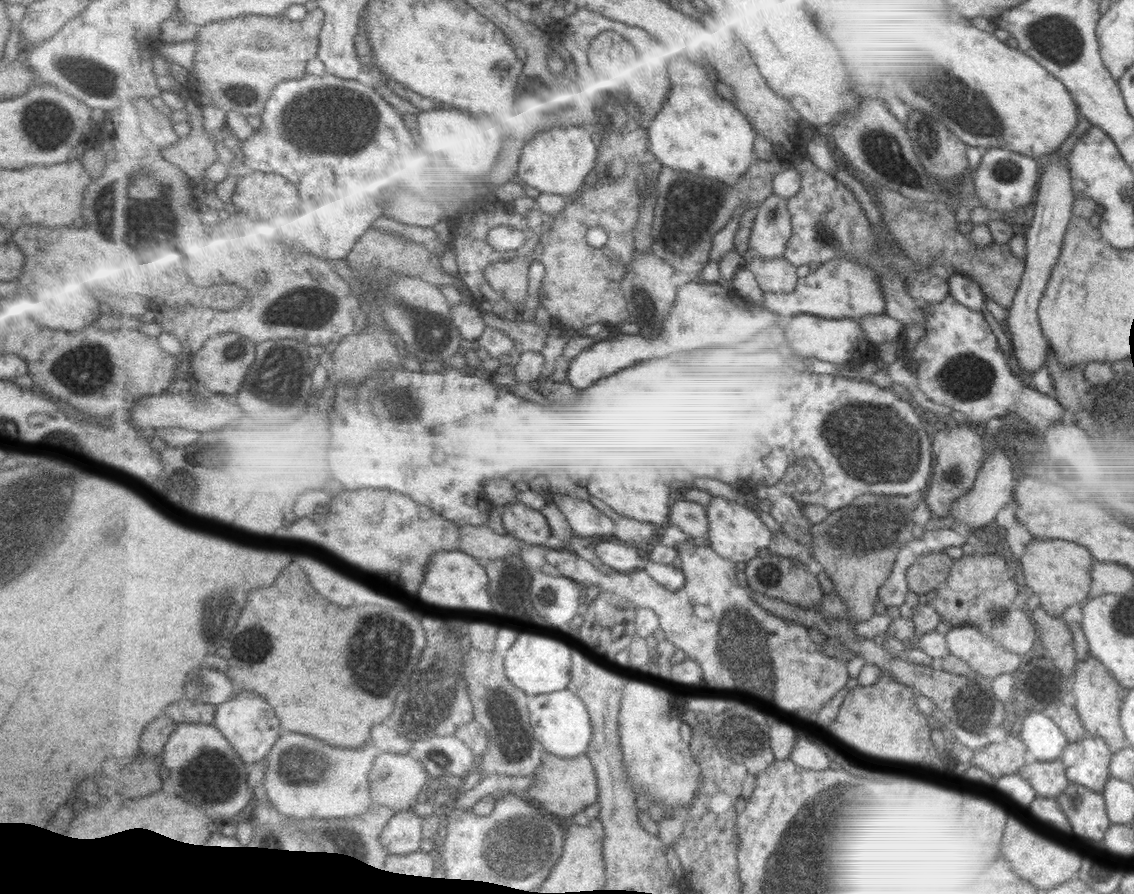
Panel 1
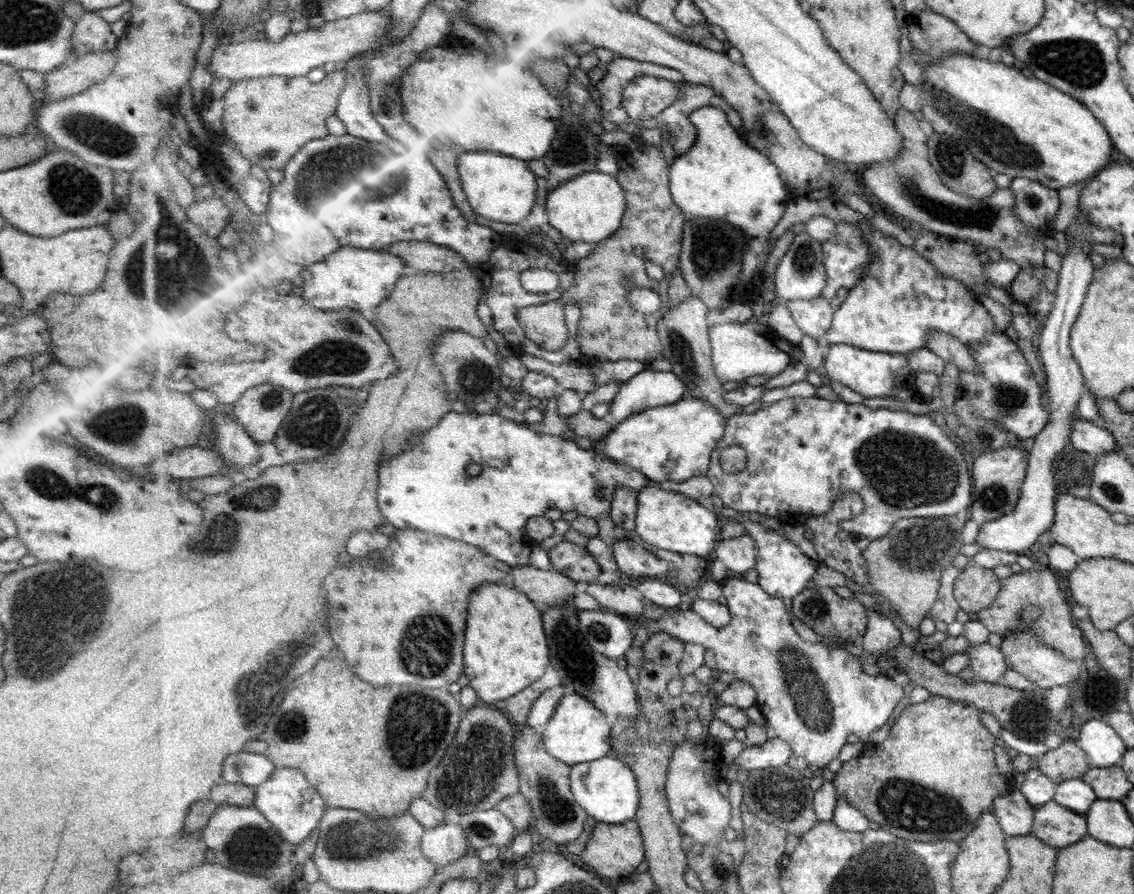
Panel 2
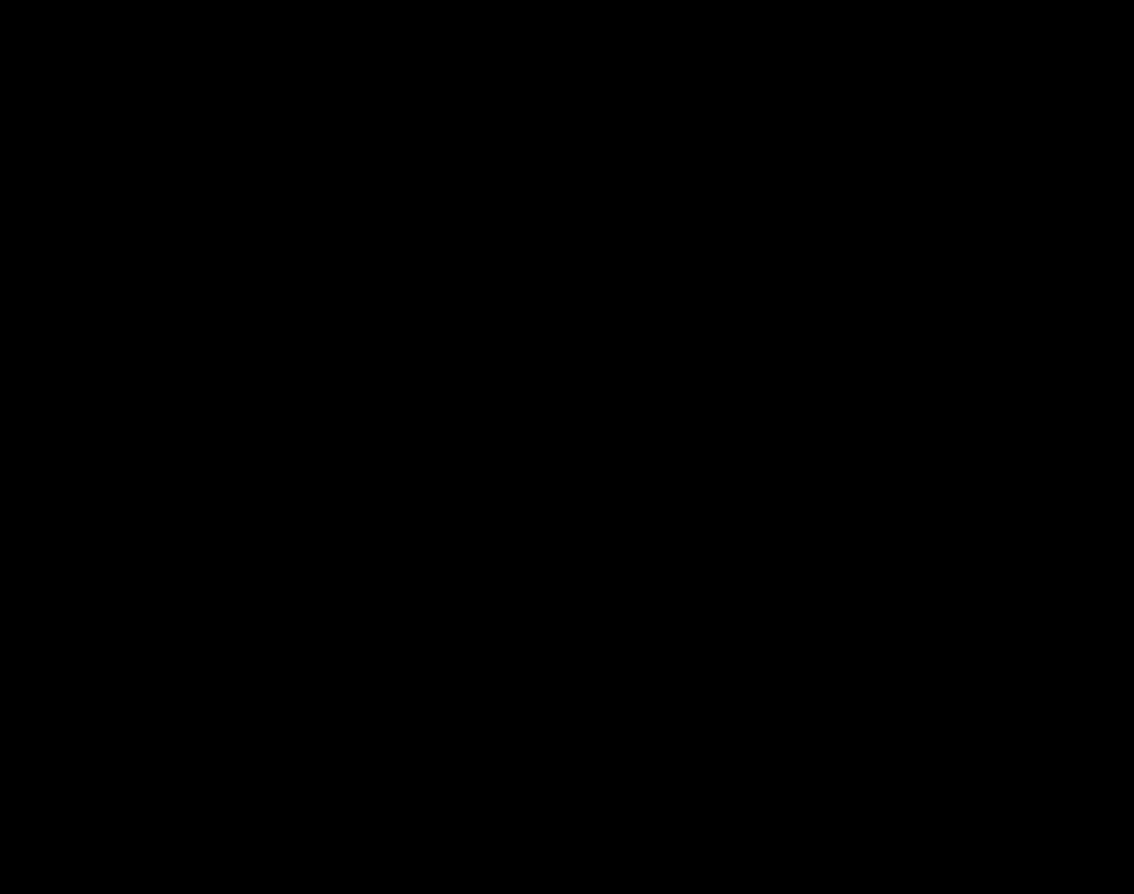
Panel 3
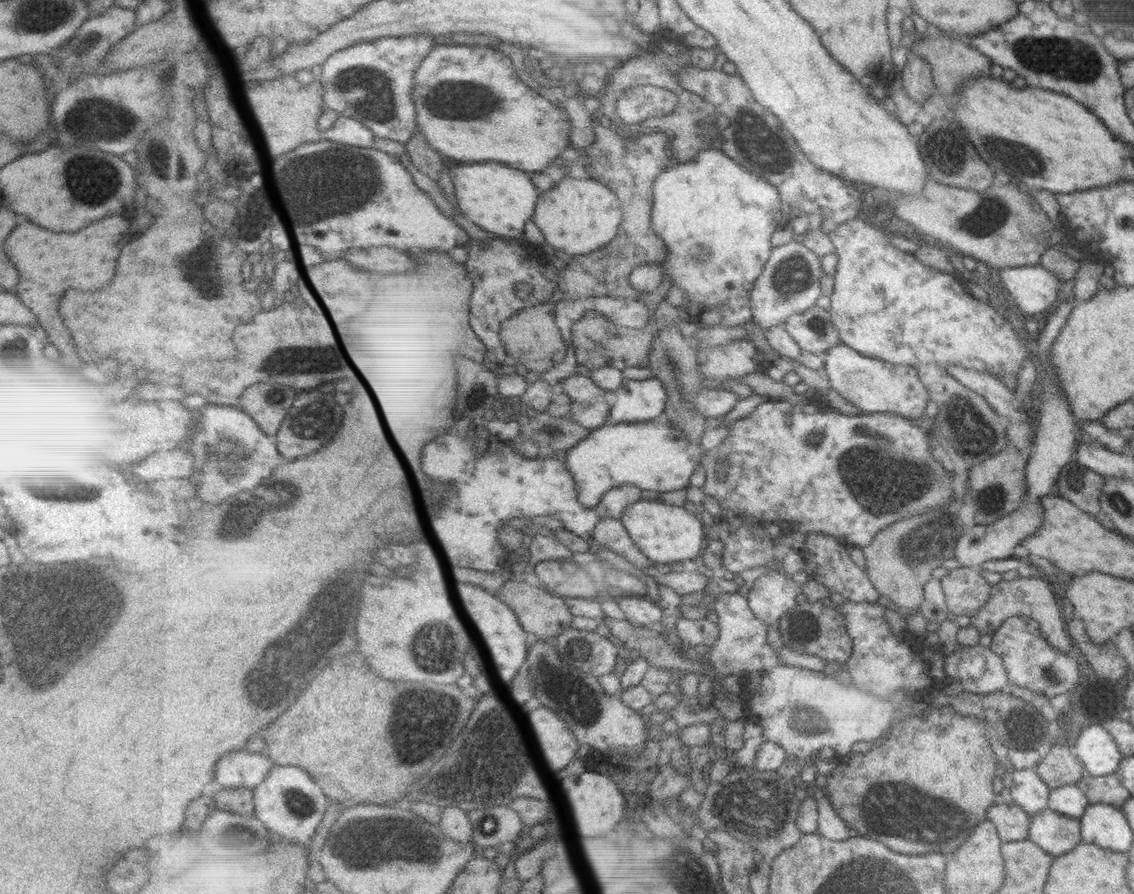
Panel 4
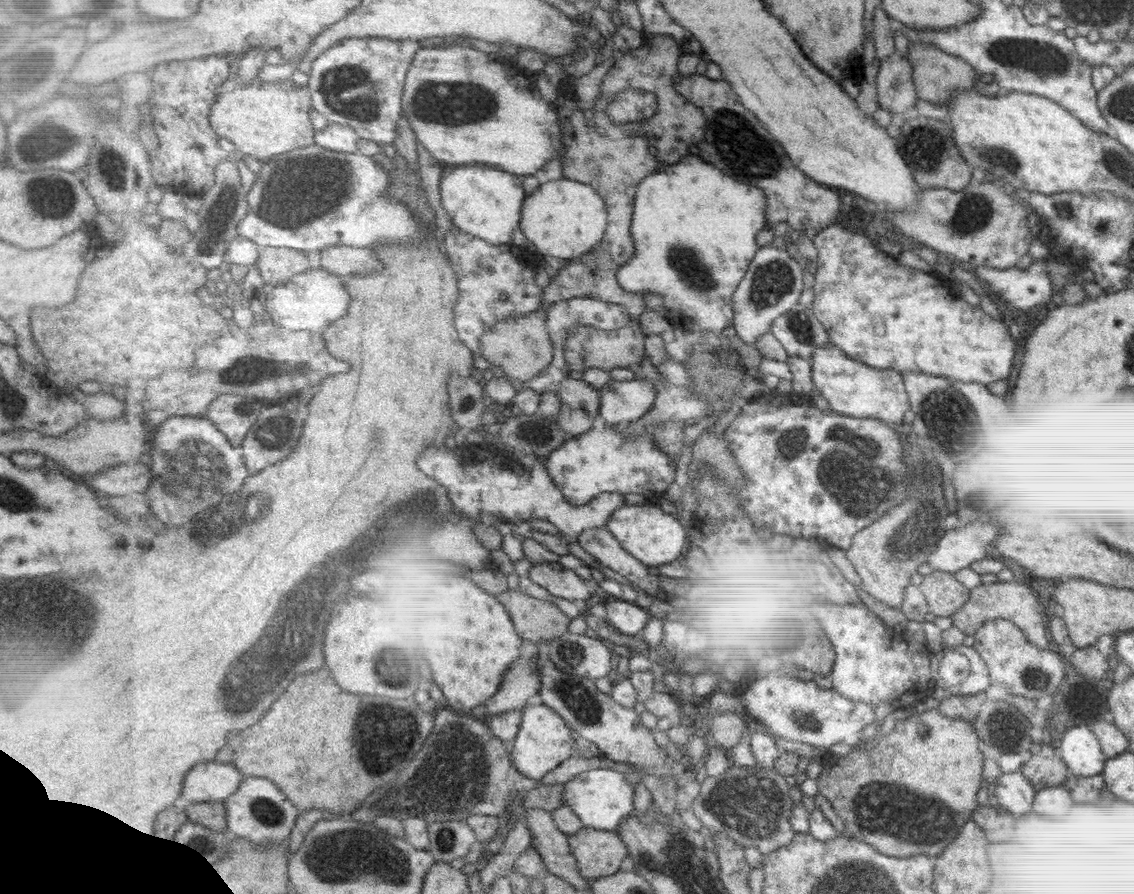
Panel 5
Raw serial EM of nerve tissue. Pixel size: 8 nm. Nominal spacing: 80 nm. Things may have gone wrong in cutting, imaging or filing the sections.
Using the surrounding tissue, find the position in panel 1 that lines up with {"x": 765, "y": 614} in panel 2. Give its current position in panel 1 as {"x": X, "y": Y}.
{"x": 718, "y": 585}

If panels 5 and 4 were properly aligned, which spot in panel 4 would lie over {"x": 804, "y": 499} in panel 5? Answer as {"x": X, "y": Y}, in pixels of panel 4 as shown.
{"x": 823, "y": 497}

